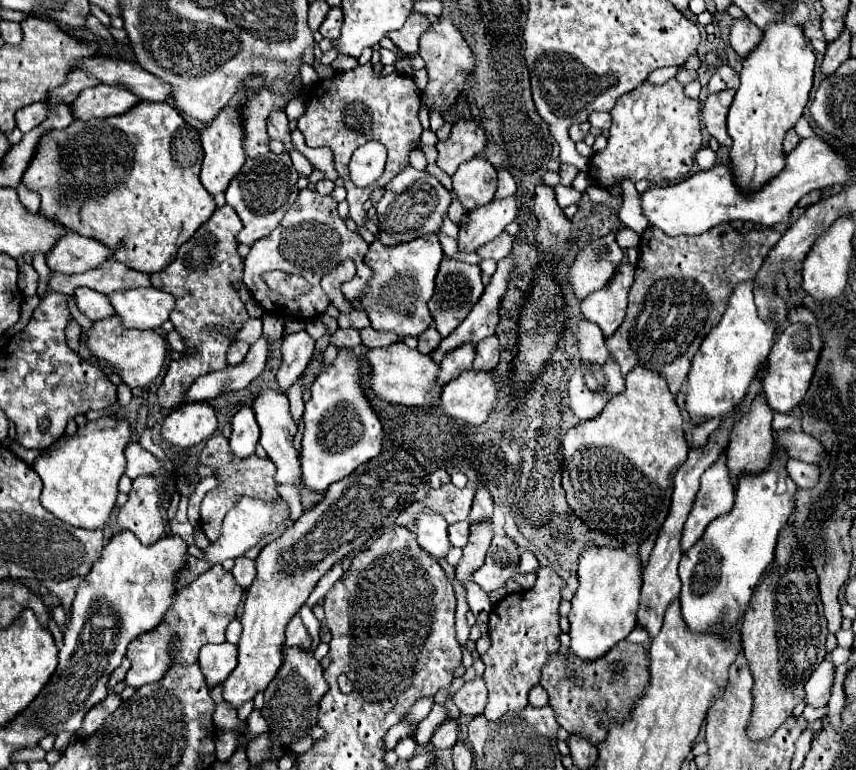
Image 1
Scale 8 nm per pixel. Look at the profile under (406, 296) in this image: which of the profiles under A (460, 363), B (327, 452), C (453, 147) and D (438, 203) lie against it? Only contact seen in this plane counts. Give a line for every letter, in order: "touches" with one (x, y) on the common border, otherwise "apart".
A: apart
B: apart
C: apart
D: touches (403, 242)

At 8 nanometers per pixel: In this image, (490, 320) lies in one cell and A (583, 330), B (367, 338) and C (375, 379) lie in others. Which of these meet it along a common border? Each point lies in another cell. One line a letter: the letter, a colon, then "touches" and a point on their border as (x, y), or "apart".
A: apart
B: apart
C: touches (433, 360)

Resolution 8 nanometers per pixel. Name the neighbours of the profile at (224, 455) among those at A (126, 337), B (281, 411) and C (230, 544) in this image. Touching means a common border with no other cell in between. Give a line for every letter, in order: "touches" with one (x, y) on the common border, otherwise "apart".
A: apart
B: touches (275, 469)
C: touches (236, 503)

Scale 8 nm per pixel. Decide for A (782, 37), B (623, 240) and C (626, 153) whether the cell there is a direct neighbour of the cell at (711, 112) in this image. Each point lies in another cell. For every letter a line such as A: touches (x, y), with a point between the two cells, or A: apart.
A: touches (726, 120)
B: apart
C: touches (700, 116)

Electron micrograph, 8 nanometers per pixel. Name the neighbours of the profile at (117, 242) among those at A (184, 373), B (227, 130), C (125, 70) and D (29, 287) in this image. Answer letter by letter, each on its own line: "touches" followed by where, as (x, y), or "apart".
A: touches (184, 243)
B: touches (201, 166)
C: touches (155, 101)
D: apart

